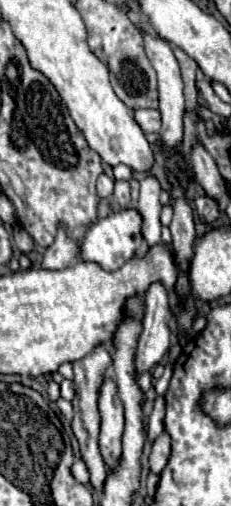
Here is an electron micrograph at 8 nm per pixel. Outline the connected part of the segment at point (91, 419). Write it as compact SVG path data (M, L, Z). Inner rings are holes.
M97 344L97 348L81 358L81 360L75 360L73 362L73 372L75 372L75 398L73 398L73 410L75 410L75 418L73 418L73 432L79 440L79 446L81 446L81 454L83 454L83 460L91 472L91 486L93 488L103 488L103 482L107 478L107 470L105 470L105 462L103 462L103 456L99 452L99 444L97 444L97 438L99 438L99 408L97 408L97 398L99 398L99 386L101 386L101 380L105 376L105 370L107 366L111 364L111 354L107 350L105 344Z

